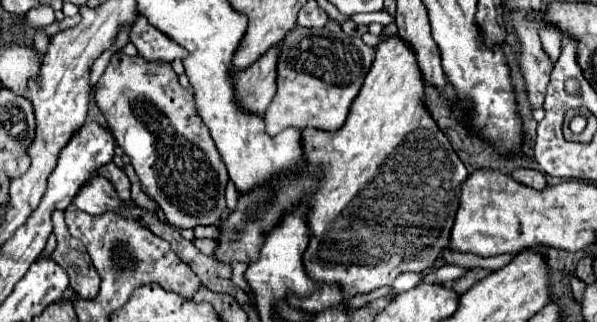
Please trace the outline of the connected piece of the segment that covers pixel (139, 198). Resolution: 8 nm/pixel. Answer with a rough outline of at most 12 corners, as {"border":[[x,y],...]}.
{"border":[[128,166],[124,172],[132,180],[132,198],[140,208],[156,212],[156,202],[140,190],[134,170]]}

